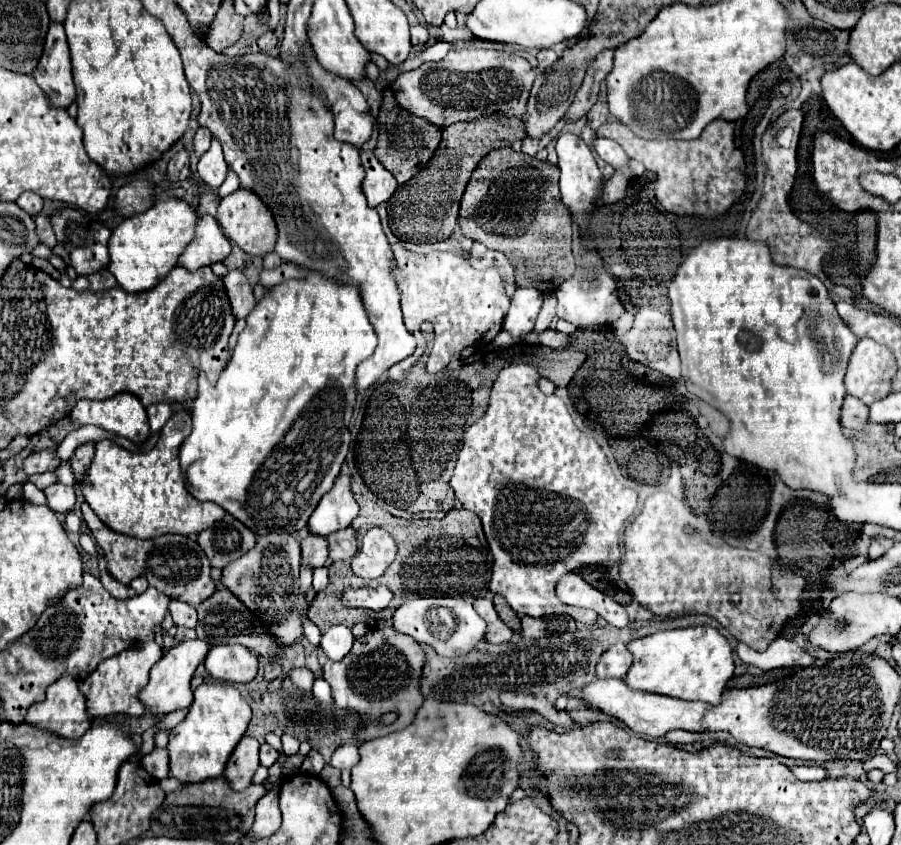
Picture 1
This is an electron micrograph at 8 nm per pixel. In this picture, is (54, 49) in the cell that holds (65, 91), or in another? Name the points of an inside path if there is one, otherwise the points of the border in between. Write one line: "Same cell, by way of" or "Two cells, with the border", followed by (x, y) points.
Same cell, by way of (63, 89), (62, 75)

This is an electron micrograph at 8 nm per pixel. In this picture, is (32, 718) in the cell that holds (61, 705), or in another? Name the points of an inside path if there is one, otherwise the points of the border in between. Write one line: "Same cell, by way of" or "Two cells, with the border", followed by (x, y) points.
Same cell, by way of (46, 711)

